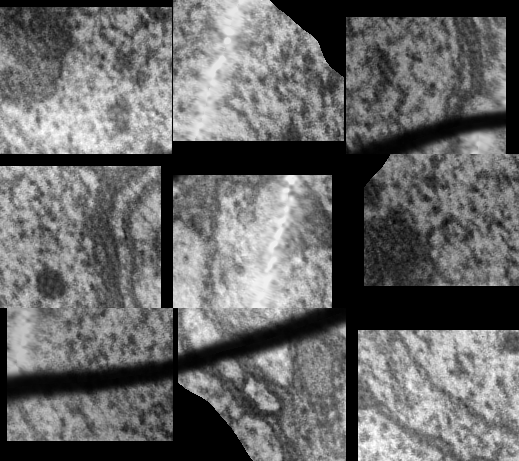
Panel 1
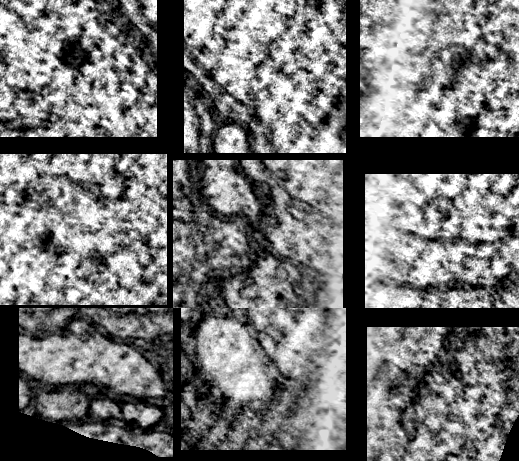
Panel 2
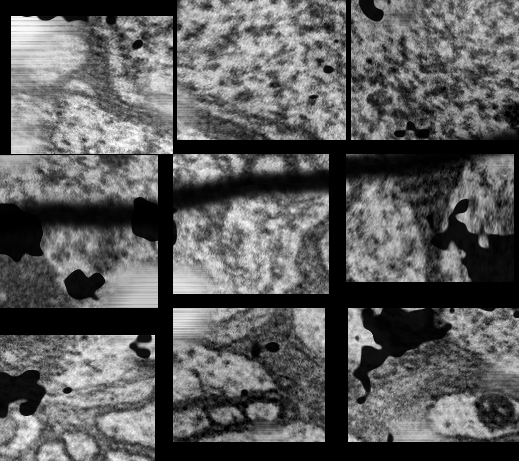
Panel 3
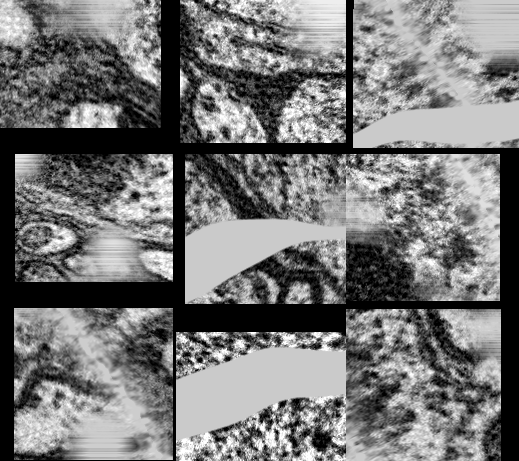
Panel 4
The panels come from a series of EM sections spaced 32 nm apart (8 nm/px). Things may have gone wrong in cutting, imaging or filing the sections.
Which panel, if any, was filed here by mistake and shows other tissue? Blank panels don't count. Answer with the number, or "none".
none

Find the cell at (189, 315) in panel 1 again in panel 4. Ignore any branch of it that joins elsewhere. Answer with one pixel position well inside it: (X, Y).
(56, 415)

